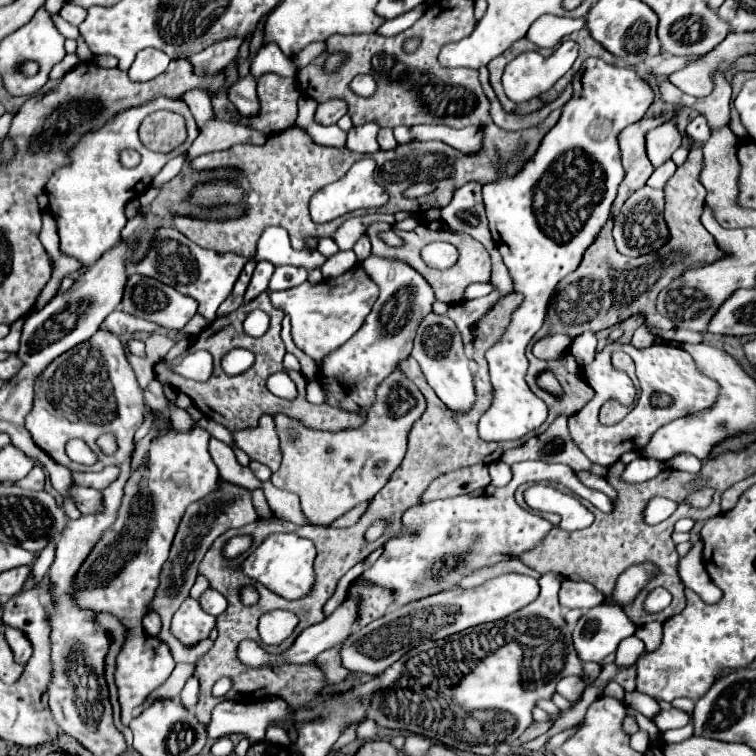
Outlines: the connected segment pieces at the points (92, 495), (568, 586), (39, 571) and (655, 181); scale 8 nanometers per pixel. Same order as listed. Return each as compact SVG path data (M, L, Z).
M77 486L77 488L73 488L73 496L77 496L77 508L83 514L103 512L103 494L99 490Z
M563 580L559 600L565 608L593 608L603 602L603 594L597 592L591 584Z
M49 540L49 544L47 544L47 546L38 554L38 557L32 565L32 573L36 588L39 588L39 583L48 573L49 568L53 563L55 557L55 546L56 544L54 540Z
M669 160L669 162L665 162L665 164L661 164L658 168L655 168L653 174L651 174L651 178L647 180L647 186L656 189L663 189L663 184L673 176L673 172L677 170L677 166Z

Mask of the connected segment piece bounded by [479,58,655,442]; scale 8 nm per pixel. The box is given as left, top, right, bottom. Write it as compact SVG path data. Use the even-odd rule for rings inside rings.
M587 58L577 76L573 78L573 98L569 100L569 104L563 106L559 122L543 136L535 154L523 164L523 168L515 176L505 176L497 182L489 182L483 186L483 202L489 220L489 232L503 256L505 266L509 268L513 292L525 296L521 306L513 312L503 336L485 354L493 384L493 404L479 420L479 436L487 442L523 438L525 434L539 428L547 418L545 402L539 400L523 380L527 372L525 346L541 328L547 304L557 284L581 264L583 252L593 244L599 230L607 222L611 204L617 196L617 186L625 176L617 136L625 126L645 116L653 98L655 94L651 86L645 80L641 80L631 68L619 68L599 58Z

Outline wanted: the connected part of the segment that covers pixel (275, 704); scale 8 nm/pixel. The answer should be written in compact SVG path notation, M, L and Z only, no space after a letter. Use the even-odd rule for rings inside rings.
M265 698L257 702L223 700L215 706L207 730L213 740L229 734L243 734L251 744L257 744L265 740L269 722L281 722L287 716L291 716L291 712L281 698Z

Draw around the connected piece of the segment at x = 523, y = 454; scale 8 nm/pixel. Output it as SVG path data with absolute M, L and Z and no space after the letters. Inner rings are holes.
M557 416L555 422L539 436L529 438L521 448L507 450L503 456L503 462L515 464L523 460L543 460L543 462L561 462L571 466L575 472L579 470L591 470L598 476L605 477L608 468L591 464L583 452L577 448L577 444L569 436L567 428L567 416Z

